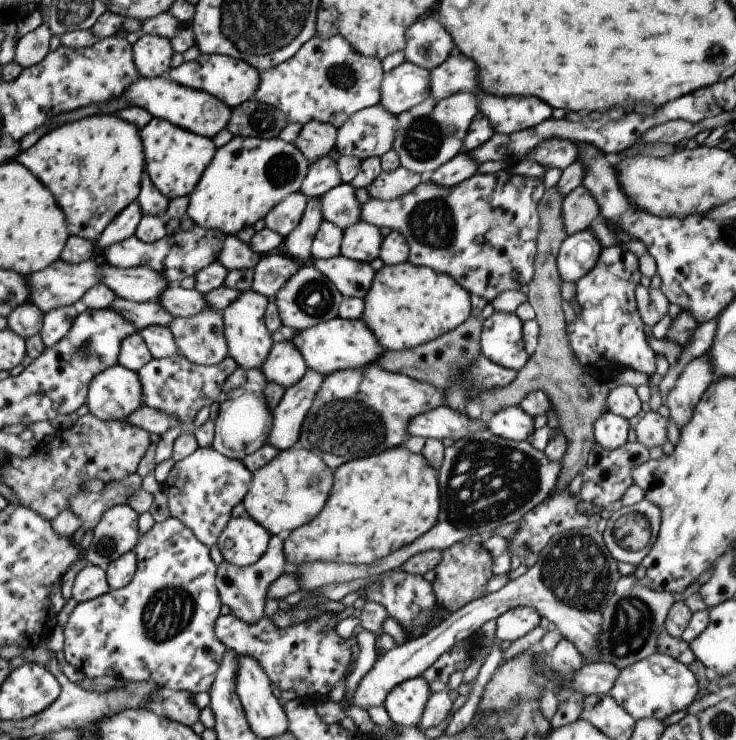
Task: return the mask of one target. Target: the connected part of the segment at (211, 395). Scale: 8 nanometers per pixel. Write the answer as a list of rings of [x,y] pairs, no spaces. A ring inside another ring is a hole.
[[[180,354],[162,359],[152,358],[136,372],[141,385],[142,404],[162,413],[175,415],[183,428],[191,430],[197,410],[216,402],[223,381],[237,367],[229,356],[214,365],[195,364]]]

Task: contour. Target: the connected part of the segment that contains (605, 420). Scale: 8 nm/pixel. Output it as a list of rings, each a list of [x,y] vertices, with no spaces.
[[[605,410],[593,423],[594,442],[604,449],[616,449],[632,437],[629,427],[627,420]]]

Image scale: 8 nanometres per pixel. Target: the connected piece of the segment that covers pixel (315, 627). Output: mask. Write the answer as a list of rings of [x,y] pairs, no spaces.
[[[323,610],[314,617],[283,628],[275,626],[262,616],[257,622],[246,623],[235,615],[219,615],[214,622],[215,636],[237,655],[256,658],[272,687],[291,690],[305,705],[320,704],[329,700],[329,691],[345,674],[352,671],[359,647],[355,635],[343,639],[335,633],[335,626],[342,615]]]

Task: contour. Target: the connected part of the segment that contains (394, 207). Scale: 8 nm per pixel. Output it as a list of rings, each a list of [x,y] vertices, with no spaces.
[[[507,170],[494,173],[478,171],[467,180],[450,187],[424,179],[411,192],[399,198],[390,201],[369,198],[367,203],[361,203],[360,220],[377,228],[386,226],[391,231],[397,231],[408,246],[407,262],[448,274],[469,294],[475,294],[490,303],[499,293],[517,291],[531,280],[538,231],[536,206],[544,190],[542,179],[514,175]]]

